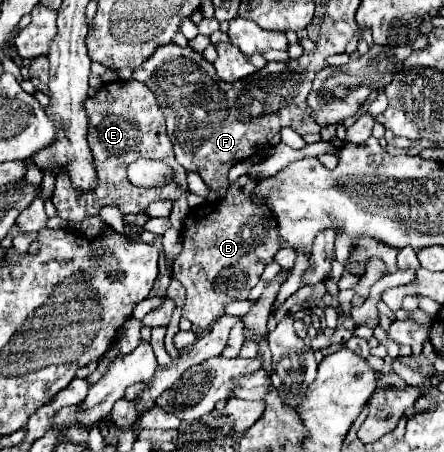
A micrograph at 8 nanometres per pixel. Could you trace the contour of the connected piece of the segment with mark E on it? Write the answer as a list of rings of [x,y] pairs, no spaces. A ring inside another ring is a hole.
[[[122,79],[104,83],[96,91],[94,97],[86,97],[84,107],[88,115],[88,143],[92,147],[100,185],[94,191],[78,193],[70,185],[68,175],[66,173],[60,175],[54,195],[52,195],[52,203],[56,205],[64,221],[80,223],[88,217],[98,215],[100,209],[106,205],[114,205],[120,209],[122,215],[128,215],[128,213],[140,213],[152,201],[158,201],[158,199],[172,199],[172,201],[180,199],[180,195],[186,191],[186,171],[180,165],[176,165],[172,141],[166,135],[164,113],[160,111],[160,105],[156,103],[156,95],[144,83],[122,81]],[[140,157],[160,159],[168,163],[176,171],[174,181],[156,189],[134,187],[126,177],[126,167],[134,159],[140,159]]]

